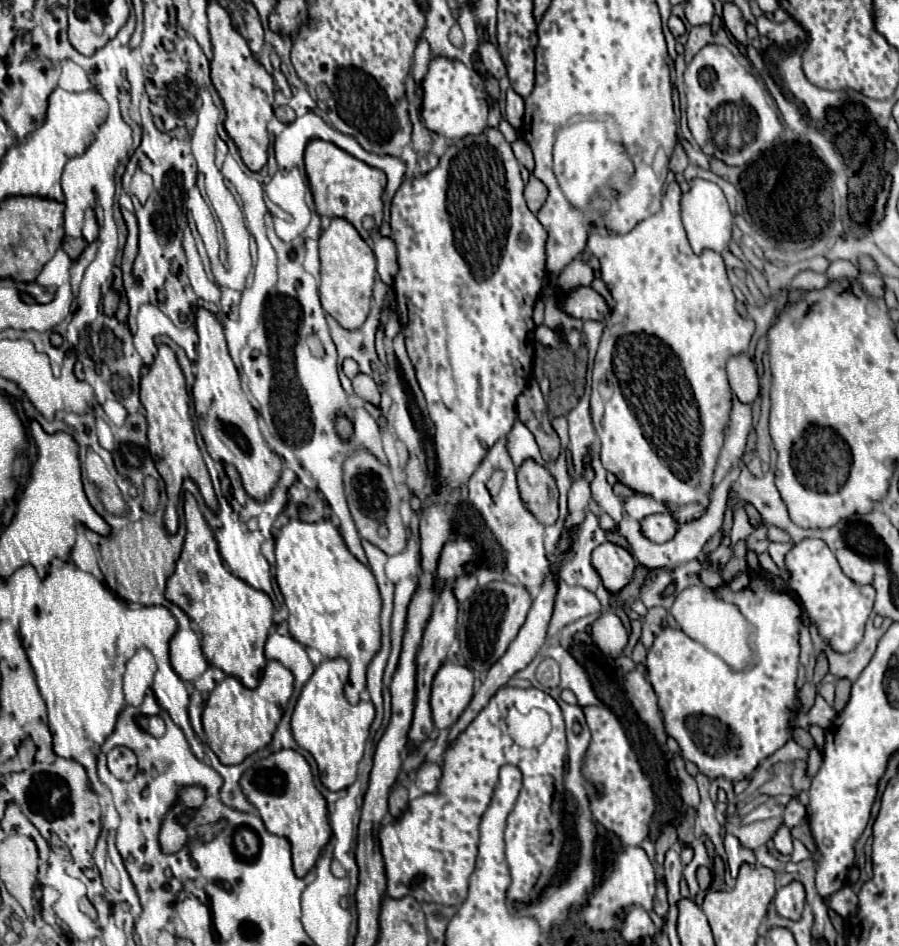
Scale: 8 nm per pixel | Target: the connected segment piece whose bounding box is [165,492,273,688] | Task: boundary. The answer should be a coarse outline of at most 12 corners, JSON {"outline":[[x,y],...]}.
{"outline":[[185,492],[185,544],[165,596],[207,660],[255,688],[273,604],[225,568]]}

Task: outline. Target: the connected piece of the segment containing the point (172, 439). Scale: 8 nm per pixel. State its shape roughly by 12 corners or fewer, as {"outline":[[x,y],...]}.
{"outline":[[159,346],[141,376],[149,452],[165,480],[165,526],[177,532],[175,494],[195,480],[215,492],[195,440],[175,352]]}

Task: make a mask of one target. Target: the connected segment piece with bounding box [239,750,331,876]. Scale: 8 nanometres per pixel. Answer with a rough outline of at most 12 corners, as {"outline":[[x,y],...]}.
{"outline":[[277,750],[239,786],[305,876],[331,838],[307,760]]}

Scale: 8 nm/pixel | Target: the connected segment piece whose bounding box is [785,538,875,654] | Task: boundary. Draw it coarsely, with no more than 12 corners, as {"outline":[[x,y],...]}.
{"outline":[[817,538],[785,556],[787,588],[819,636],[855,650],[875,588]]}

